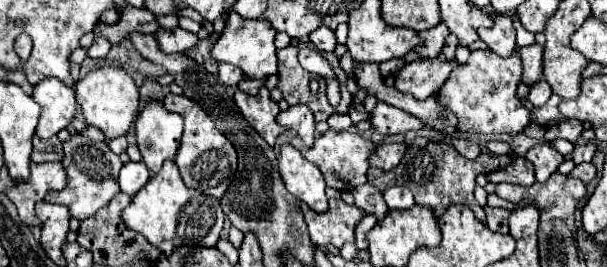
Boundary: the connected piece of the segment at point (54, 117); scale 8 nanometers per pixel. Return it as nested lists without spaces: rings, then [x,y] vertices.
[[[59,79],[41,81],[35,85],[33,99],[41,107],[41,117],[35,133],[43,139],[57,135],[65,129],[75,115],[75,89],[63,85]]]

